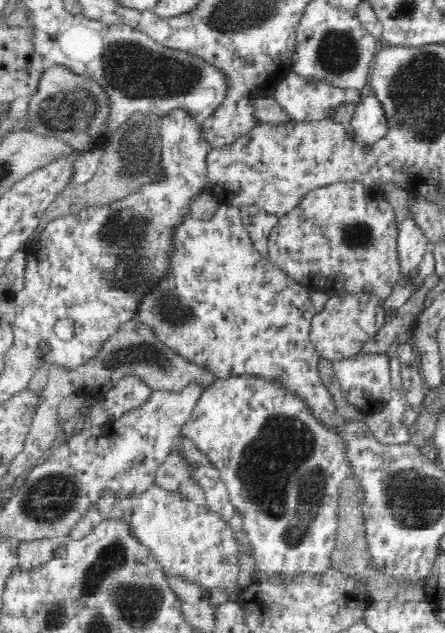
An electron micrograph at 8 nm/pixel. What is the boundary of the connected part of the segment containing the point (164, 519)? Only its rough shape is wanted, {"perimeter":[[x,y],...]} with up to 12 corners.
{"perimeter":[[154,484],[110,520],[165,571],[236,586],[233,531]]}

